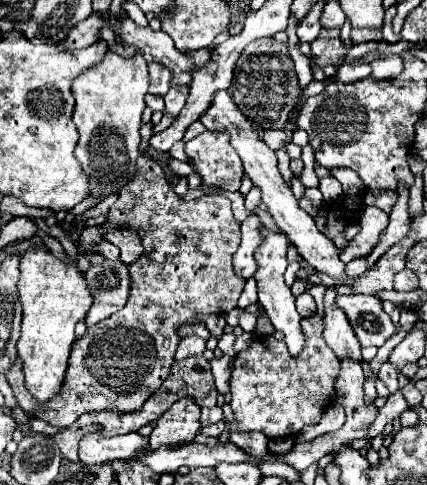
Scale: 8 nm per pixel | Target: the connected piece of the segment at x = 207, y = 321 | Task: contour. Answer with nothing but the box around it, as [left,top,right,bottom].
[200,314,226,340]

